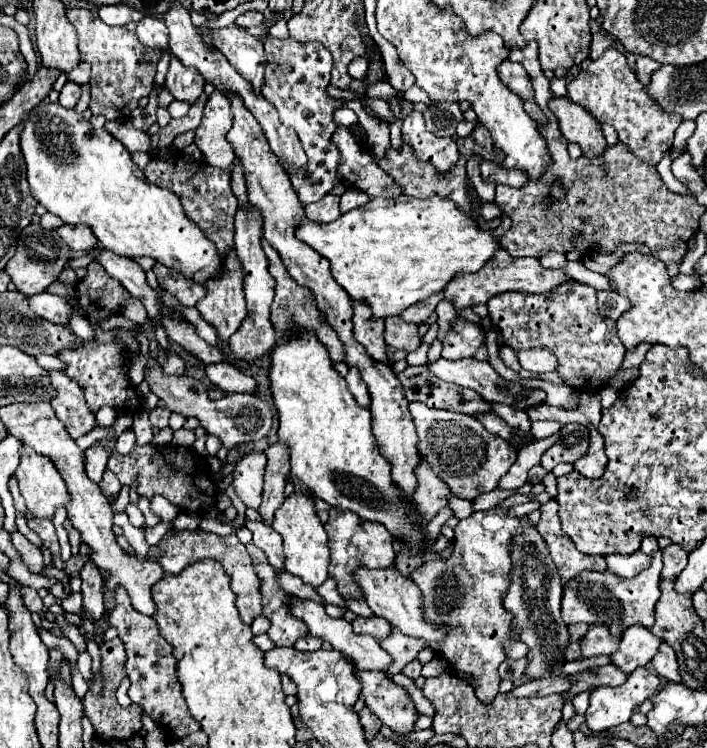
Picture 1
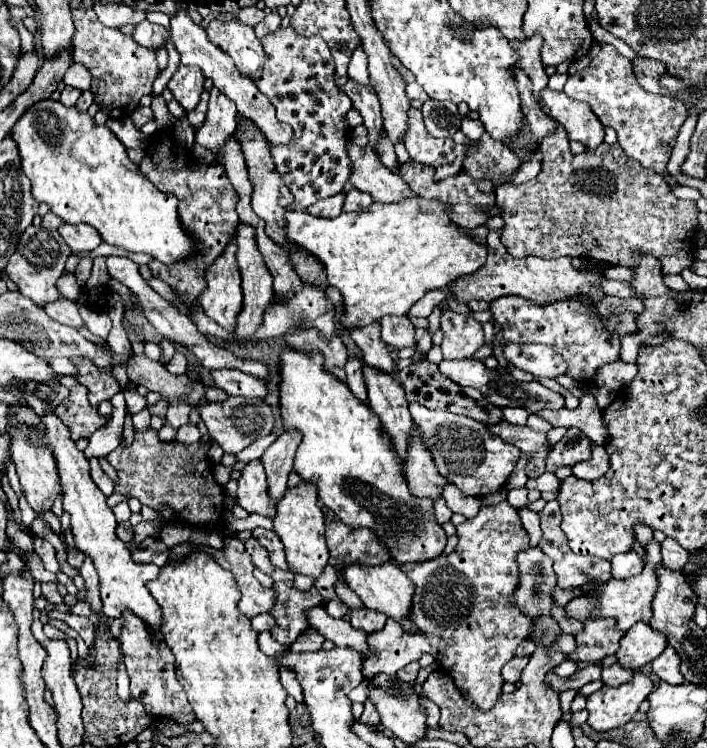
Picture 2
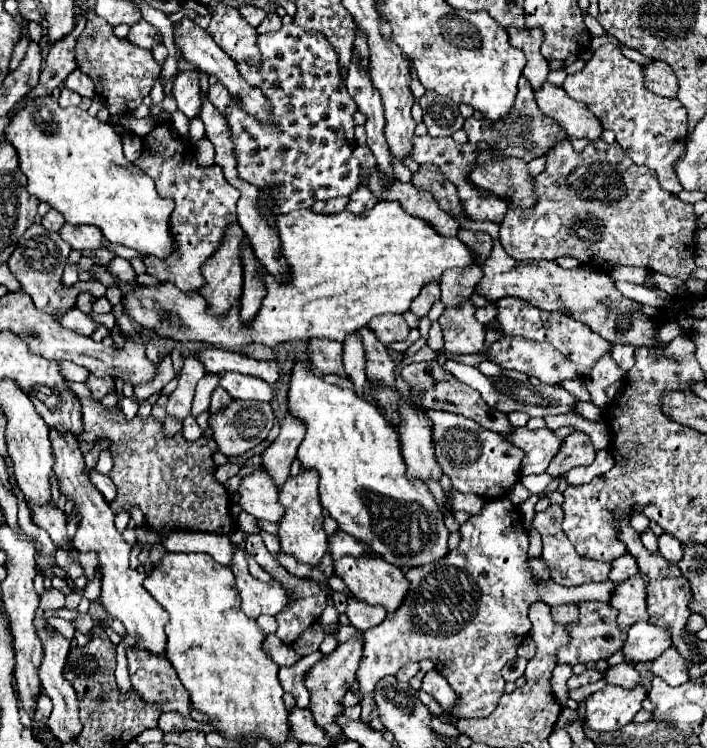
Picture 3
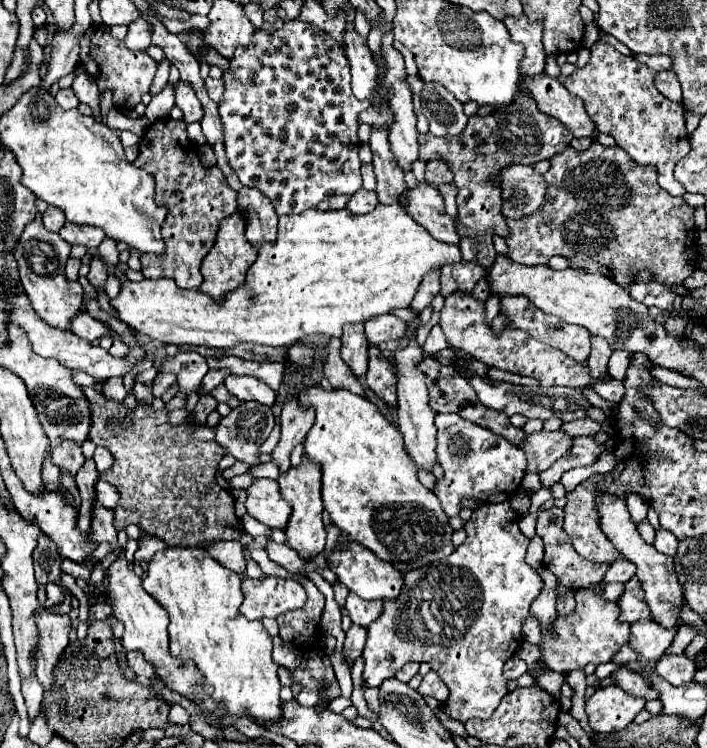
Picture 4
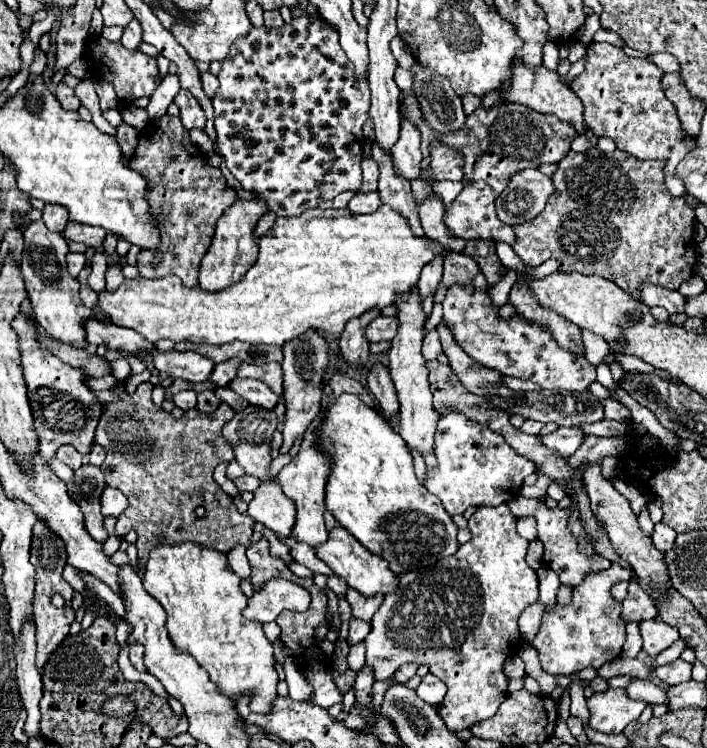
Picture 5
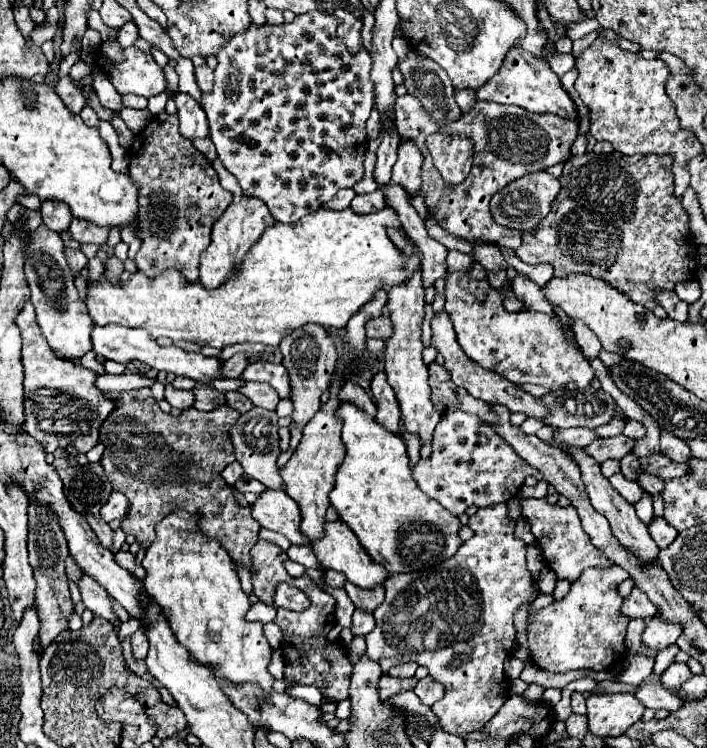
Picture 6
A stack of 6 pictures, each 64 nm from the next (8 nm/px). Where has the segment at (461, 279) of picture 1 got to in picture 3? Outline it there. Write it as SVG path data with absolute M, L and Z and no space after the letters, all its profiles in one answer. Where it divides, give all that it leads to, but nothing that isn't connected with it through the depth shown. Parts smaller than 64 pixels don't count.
M494 240L492 252L488 260L480 266L484 276L476 284L474 292L484 296L490 302L496 302L506 296L522 298L542 310L556 310L556 312L570 312L576 320L584 320L594 332L602 338L610 340L612 344L632 344L632 346L658 346L656 344L656 324L642 314L634 300L624 298L616 288L614 282L604 272L596 272L590 268L574 268L566 270L558 266L554 260L512 260L502 244Z

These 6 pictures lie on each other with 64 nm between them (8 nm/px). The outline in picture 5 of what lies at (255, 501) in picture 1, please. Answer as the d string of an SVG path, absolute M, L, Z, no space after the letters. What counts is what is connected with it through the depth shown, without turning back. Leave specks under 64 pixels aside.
M266 480L254 490L254 498L248 502L248 516L252 516L256 522L262 522L278 536L290 536L296 508L292 500L286 500L280 484Z

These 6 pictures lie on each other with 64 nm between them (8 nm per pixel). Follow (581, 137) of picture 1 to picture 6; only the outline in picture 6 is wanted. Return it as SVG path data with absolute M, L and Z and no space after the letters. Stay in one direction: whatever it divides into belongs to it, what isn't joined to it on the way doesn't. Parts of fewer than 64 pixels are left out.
M514 46L508 52L508 56L504 60L504 66L500 68L500 72L490 82L486 82L476 94L478 94L478 100L484 100L484 102L514 104L514 106L526 108L528 112L556 114L556 116L580 122L578 108L576 108L572 96L562 88L560 78L550 70L550 64L544 58L530 56L528 52L524 52L518 46Z

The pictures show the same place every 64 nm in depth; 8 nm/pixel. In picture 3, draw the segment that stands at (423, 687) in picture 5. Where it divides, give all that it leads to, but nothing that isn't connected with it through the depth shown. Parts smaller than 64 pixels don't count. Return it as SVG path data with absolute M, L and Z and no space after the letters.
M430 670L430 672L424 676L424 680L422 680L422 690L428 692L428 694L440 704L440 708L442 708L446 714L452 716L452 708L456 706L458 696L456 696L456 692L448 686L448 682L444 680L444 676L440 676L440 672Z

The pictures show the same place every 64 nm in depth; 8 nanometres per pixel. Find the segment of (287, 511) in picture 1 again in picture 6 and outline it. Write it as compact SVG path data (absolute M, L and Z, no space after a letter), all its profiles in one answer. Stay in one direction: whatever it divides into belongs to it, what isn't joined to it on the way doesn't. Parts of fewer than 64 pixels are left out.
M332 382L330 400L304 426L302 440L300 440L296 452L292 454L288 464L280 470L280 476L286 486L286 494L300 506L300 516L302 516L300 532L310 542L316 542L324 536L324 524L326 524L324 514L330 506L328 492L332 490L336 468L340 466L340 460L344 460L344 444L340 442L340 420L336 420L336 416L334 416L336 408L340 404L338 388L340 388L340 382Z

